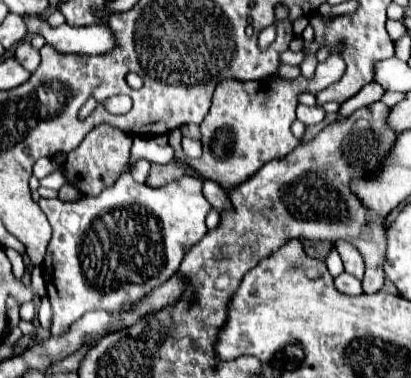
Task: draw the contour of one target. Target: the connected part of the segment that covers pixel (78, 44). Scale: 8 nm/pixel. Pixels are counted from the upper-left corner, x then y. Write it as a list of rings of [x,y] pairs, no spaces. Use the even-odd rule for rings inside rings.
[[[22,16],[28,32],[42,34],[50,46],[60,50],[62,54],[106,54],[116,48],[116,36],[108,26],[94,24],[86,28],[76,28],[62,24],[58,28],[50,28],[38,16]]]

